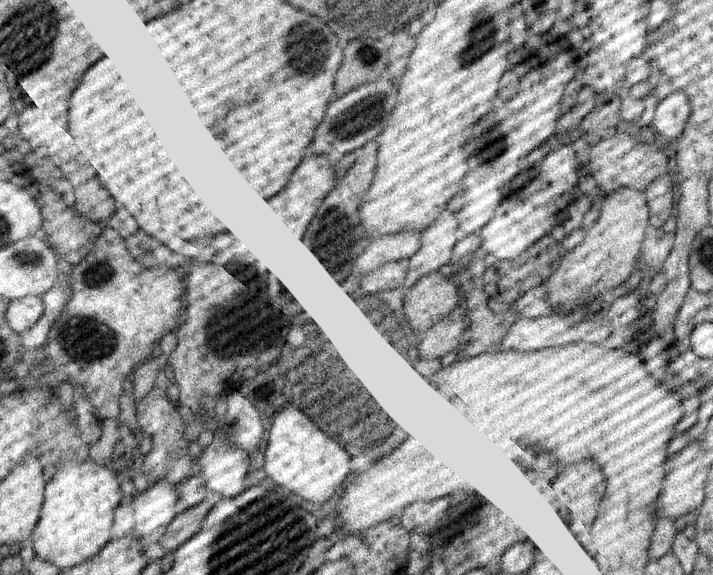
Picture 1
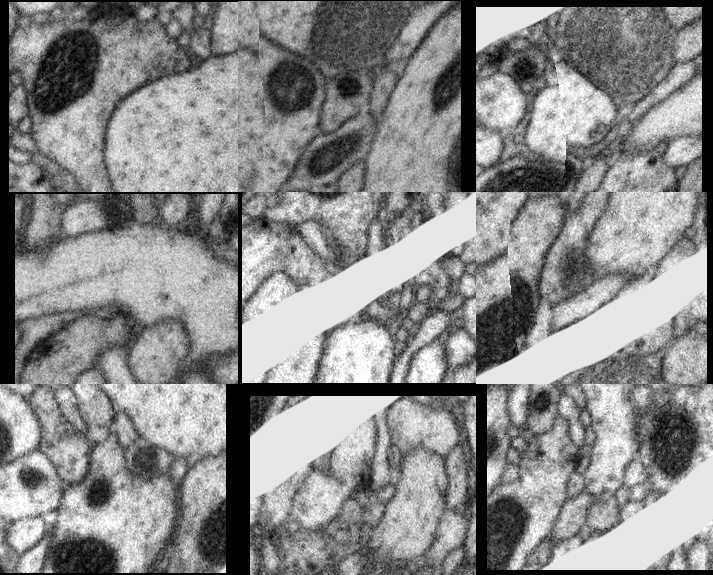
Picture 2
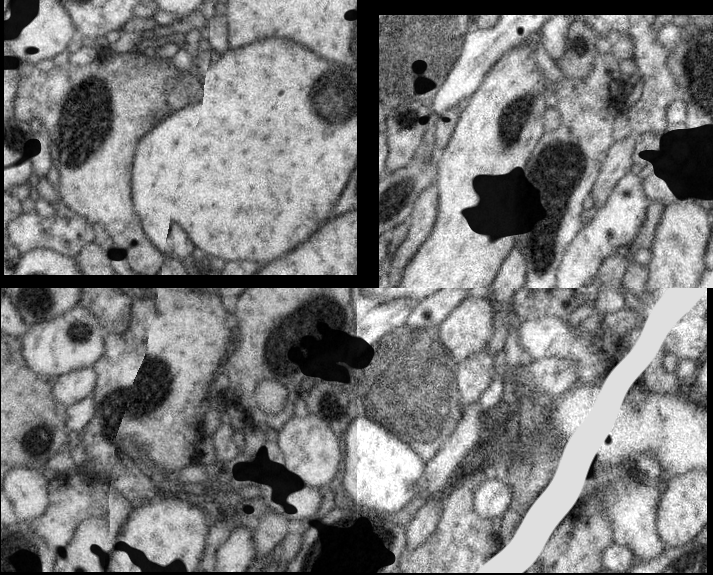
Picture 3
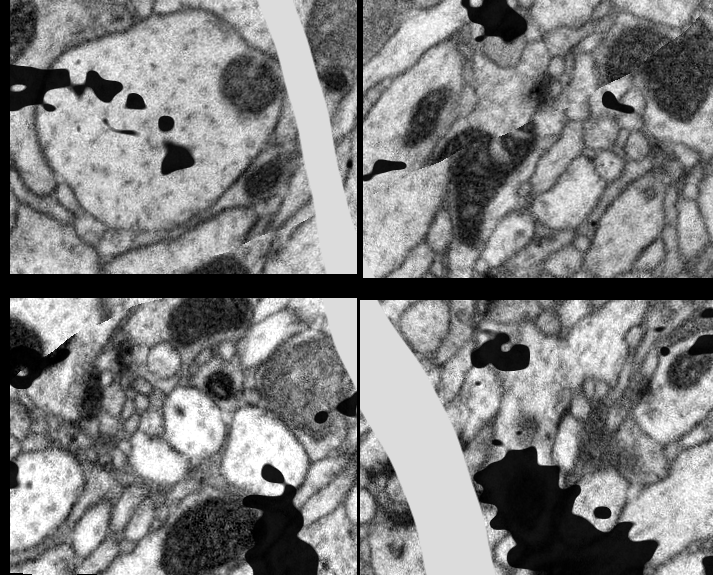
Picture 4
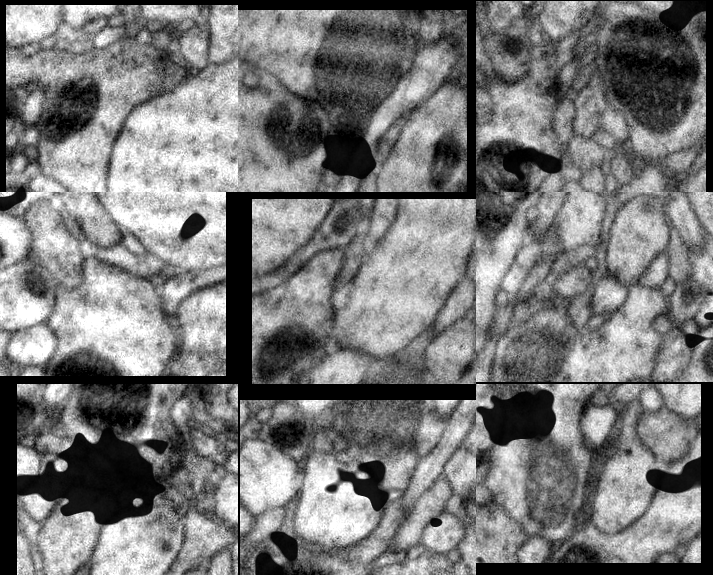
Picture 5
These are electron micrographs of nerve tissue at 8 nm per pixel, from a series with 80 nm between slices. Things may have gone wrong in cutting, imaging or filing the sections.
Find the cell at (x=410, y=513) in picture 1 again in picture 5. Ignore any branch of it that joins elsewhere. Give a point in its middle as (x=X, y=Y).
(x=443, y=535)

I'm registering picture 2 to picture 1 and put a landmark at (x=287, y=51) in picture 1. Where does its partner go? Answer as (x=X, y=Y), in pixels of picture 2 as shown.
(x=275, y=87)

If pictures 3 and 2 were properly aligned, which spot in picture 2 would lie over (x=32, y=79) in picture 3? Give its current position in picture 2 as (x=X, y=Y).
(x=20, y=30)

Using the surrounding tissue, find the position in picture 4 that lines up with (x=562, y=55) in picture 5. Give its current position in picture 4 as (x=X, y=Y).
(x=548, y=50)

